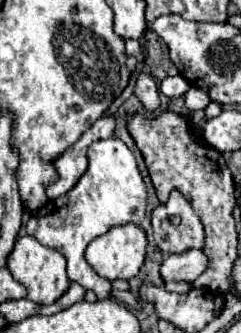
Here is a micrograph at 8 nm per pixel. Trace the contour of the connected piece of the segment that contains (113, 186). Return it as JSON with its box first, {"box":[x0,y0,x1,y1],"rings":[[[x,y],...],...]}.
{"box":[26,138,146,300],"rings":[[[118,138],[96,140],[88,150],[88,160],[88,170],[78,184],[68,194],[50,200],[36,214],[32,214],[26,230],[44,246],[64,254],[68,260],[68,278],[72,282],[78,282],[86,290],[94,290],[98,300],[114,300],[110,280],[100,278],[90,268],[90,264],[84,260],[84,250],[96,236],[106,234],[114,226],[142,224],[146,216],[146,186],[138,172],[134,154]]]}

